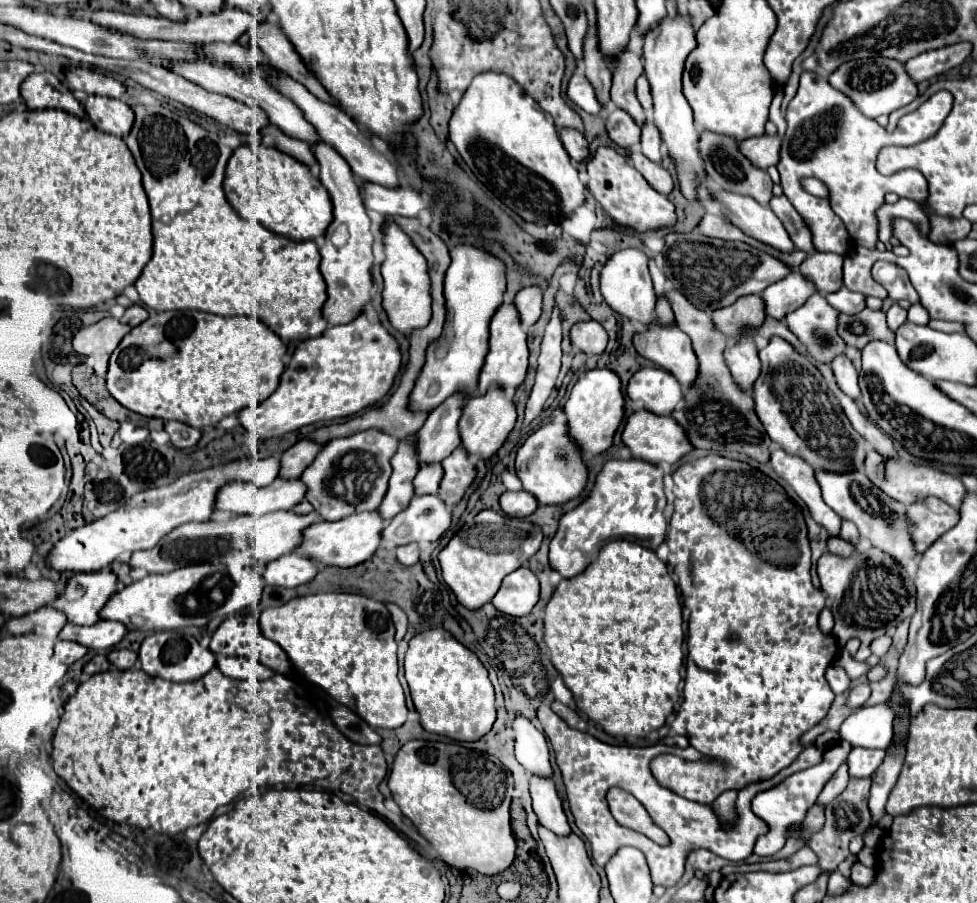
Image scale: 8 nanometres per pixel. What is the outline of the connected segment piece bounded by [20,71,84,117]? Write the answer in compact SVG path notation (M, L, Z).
M48 71L32 73L20 85L20 95L24 97L28 109L62 109L76 117L84 117L84 107L80 101L60 83L60 79Z

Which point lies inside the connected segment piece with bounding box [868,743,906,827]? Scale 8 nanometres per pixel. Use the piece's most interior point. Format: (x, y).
(885, 778)

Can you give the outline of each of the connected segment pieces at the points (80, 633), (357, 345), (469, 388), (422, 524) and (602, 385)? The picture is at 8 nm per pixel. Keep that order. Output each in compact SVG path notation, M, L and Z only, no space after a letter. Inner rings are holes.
M102 619L92 627L76 627L74 623L66 623L60 631L60 639L76 641L88 649L112 649L116 647L128 629L120 621Z
M362 313L348 325L328 327L320 337L302 341L282 373L278 389L260 405L242 409L238 421L256 439L270 439L310 423L354 415L388 393L400 361L396 339L380 323L370 323Z
M458 243L450 249L450 257L452 263L444 279L444 297L448 309L446 325L442 337L428 347L426 365L410 395L414 411L432 411L456 391L470 395L474 393L480 367L484 365L484 357L488 353L488 323L502 305L502 295L506 291L506 267L490 251L470 243Z
M416 495L410 505L398 513L390 527L382 531L382 539L394 541L394 545L406 543L432 543L448 531L452 523L452 513L438 495Z
M595 368L586 371L570 391L570 399L564 405L564 415L568 419L568 433L574 443L578 443L580 453L600 455L612 445L612 437L624 417L621 381L609 369Z

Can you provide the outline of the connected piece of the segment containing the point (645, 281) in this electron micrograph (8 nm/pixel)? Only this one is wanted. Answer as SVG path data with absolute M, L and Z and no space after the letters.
M622 249L616 251L600 271L600 291L604 301L620 315L638 321L648 327L654 321L654 303L656 293L652 287L652 279L648 273L648 257L642 249Z

